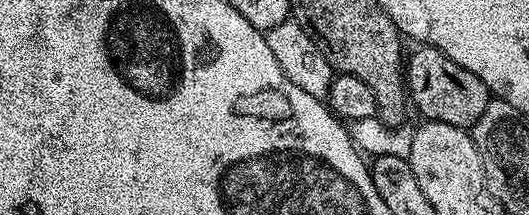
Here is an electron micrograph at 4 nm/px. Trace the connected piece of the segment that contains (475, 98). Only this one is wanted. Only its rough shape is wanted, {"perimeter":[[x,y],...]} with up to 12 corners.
{"perimeter":[[418,46],[403,71],[428,122],[469,129],[491,94],[440,50]]}

